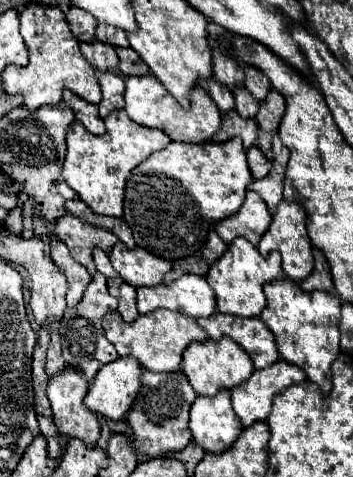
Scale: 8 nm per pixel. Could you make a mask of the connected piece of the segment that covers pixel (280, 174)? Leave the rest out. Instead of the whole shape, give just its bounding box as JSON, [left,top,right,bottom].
[248,135,290,213]

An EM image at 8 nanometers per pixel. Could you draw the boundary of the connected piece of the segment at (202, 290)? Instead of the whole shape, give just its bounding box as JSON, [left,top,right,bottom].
[136,275,216,317]

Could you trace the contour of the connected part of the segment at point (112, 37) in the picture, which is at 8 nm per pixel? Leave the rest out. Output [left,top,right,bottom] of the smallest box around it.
[96,25,128,47]

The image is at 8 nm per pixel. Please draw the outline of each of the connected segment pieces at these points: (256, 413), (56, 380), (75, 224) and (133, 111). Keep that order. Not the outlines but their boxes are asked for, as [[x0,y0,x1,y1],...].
[[232,359,306,427],[46,365,100,445],[54,215,118,273],[126,75,220,143]]

